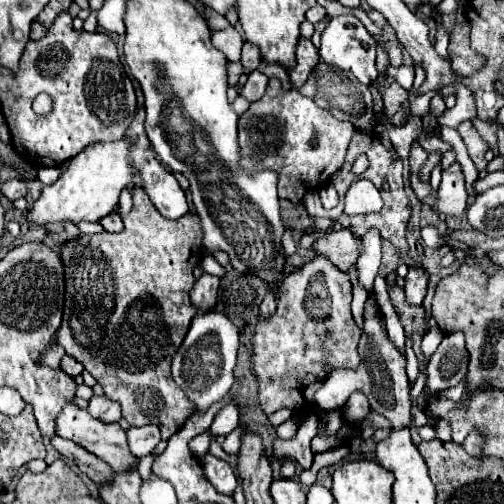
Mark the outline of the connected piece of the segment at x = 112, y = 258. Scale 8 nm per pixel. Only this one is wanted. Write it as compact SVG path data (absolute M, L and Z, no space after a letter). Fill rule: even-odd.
M141 188L131 190L133 192L133 208L131 212L123 218L125 228L119 234L95 234L95 236L79 236L77 240L67 242L65 246L59 246L59 252L63 256L63 264L65 264L65 314L63 314L63 324L57 332L57 340L59 344L65 348L65 352L69 356L73 356L77 362L81 362L85 366L85 370L103 386L105 394L111 400L117 400L123 408L123 418L131 424L131 426L147 426L147 424L155 424L161 428L163 432L163 440L167 440L169 436L173 436L175 432L179 432L185 424L185 420L195 412L193 404L187 400L187 396L183 396L183 390L179 386L175 386L175 382L171 380L171 356L175 354L175 348L179 348L179 344L183 342L183 336L187 334L187 328L195 316L195 308L191 308L189 302L189 290L195 284L195 276L193 276L193 268L199 264L199 260L203 258L203 250L201 250L201 240L203 240L203 232L201 232L201 224L199 224L199 216L193 212L187 212L185 216L181 216L179 220L167 220L163 218L157 208L151 204L151 200L147 198L147 194Z

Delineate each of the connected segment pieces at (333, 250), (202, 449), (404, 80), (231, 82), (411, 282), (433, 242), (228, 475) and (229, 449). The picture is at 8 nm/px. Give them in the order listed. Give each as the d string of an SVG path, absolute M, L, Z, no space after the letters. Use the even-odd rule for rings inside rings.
M343 228L333 230L323 238L319 238L317 242L313 242L311 250L317 256L323 256L329 262L333 262L341 272L347 272L361 254L361 240L355 238L347 228Z
M207 434L195 436L195 438L189 442L189 448L191 448L191 452L193 452L197 458L203 458L203 456L207 454L207 450L209 450L209 436L207 436Z
M387 66L387 68L385 68L385 76L395 78L403 88L409 91L415 80L415 68L413 68L413 66L399 66L399 68Z
M227 60L227 86L235 86L241 74L243 74L241 64L239 64L239 62L229 62L229 60Z
M409 268L407 276L405 276L405 298L411 306L419 306L425 298L427 292L427 276L417 270L417 268Z
M427 226L427 228L421 228L421 238L423 242L429 246L429 248L439 248L439 232L433 228L433 226Z
M207 454L201 462L203 462L203 470L207 472L207 478L215 486L215 490L219 494L231 496L237 488L237 478L235 478L235 472L233 472L231 464L227 464L225 460L219 460L211 454Z
M235 428L229 436L225 437L222 448L227 454L236 454L239 444L241 444L241 428Z

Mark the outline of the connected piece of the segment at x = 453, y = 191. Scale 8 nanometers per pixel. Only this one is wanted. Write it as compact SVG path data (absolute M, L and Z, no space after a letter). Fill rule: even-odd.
M455 162L447 170L443 170L443 180L439 186L439 194L435 204L431 206L433 212L445 212L447 216L461 216L467 208L467 188L461 166Z

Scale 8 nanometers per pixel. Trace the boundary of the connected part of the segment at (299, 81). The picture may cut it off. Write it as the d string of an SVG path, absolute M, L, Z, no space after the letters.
M301 38L297 44L297 66L293 70L289 70L289 78L291 78L293 88L301 88L317 64L319 64L317 48L313 46L311 40Z

